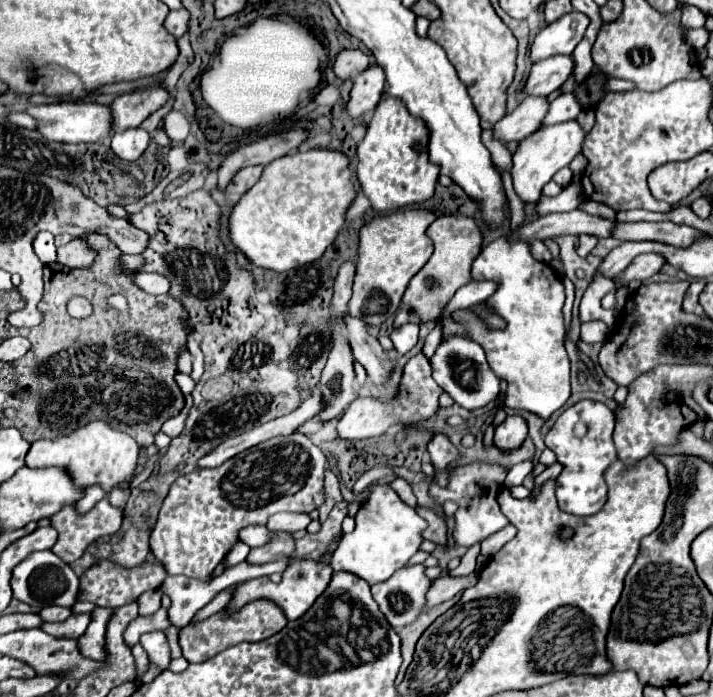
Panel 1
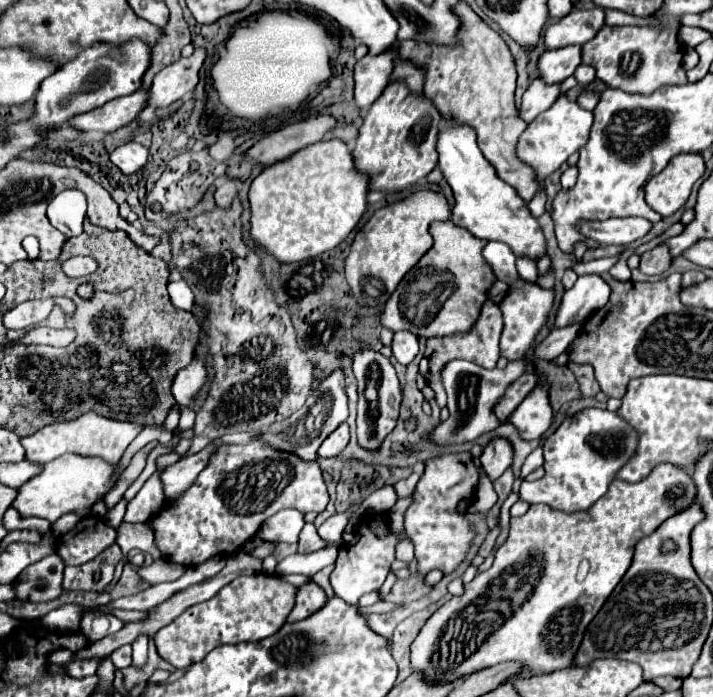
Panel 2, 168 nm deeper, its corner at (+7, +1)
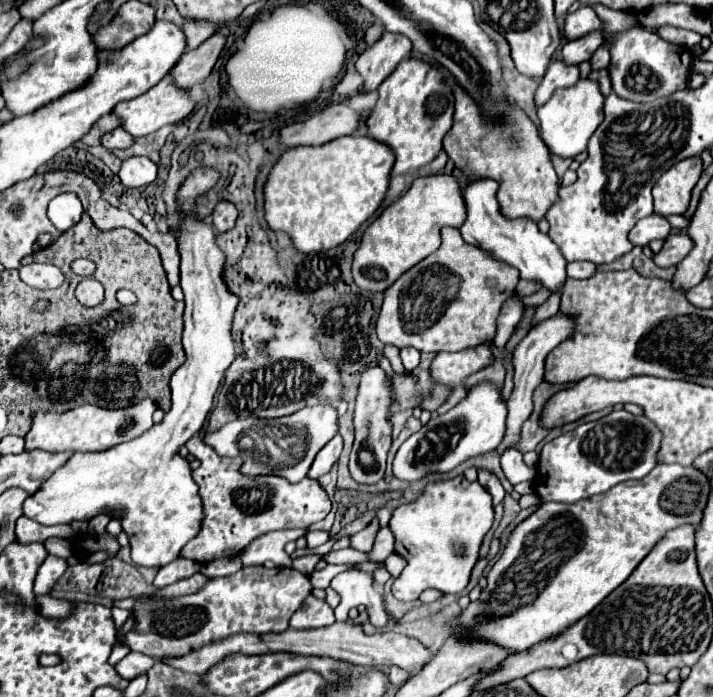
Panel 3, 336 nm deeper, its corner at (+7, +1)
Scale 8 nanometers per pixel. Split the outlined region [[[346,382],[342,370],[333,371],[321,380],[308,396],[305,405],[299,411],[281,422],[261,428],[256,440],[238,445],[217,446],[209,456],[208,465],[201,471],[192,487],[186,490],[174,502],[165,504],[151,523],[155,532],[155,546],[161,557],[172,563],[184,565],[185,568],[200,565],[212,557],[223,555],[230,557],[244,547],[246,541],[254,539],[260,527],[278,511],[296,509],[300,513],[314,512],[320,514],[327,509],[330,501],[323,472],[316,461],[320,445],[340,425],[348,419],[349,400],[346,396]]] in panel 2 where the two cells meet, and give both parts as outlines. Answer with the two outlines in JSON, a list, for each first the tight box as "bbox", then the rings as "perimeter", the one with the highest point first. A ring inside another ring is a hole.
[{"bbox":[256,370,349,462],"perimeter":[[[342,370],[333,371],[331,375],[317,383],[313,393],[308,396],[305,405],[299,411],[295,411],[281,422],[261,428],[262,433],[256,437],[256,440],[284,451],[285,454],[293,454],[304,462],[315,461],[322,442],[348,419],[349,400],[346,396],[346,387]]]},{"bbox":[151,440,329,568],"perimeter":[[[257,440],[246,445],[217,446],[192,487],[174,502],[165,504],[158,515],[153,516],[151,523],[155,532],[155,546],[162,558],[185,568],[200,565],[217,555],[228,558],[242,550],[246,541],[254,539],[263,523],[278,511],[296,509],[304,515],[310,512],[320,514],[327,509],[329,501],[323,472],[316,460],[304,462],[293,454],[285,454]]]}]

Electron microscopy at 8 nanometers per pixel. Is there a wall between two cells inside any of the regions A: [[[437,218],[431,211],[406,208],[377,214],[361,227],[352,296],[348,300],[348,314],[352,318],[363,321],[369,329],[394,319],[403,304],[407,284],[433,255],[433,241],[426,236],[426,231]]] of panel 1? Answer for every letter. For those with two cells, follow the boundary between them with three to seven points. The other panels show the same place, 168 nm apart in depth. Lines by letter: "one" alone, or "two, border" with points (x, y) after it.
A: one

